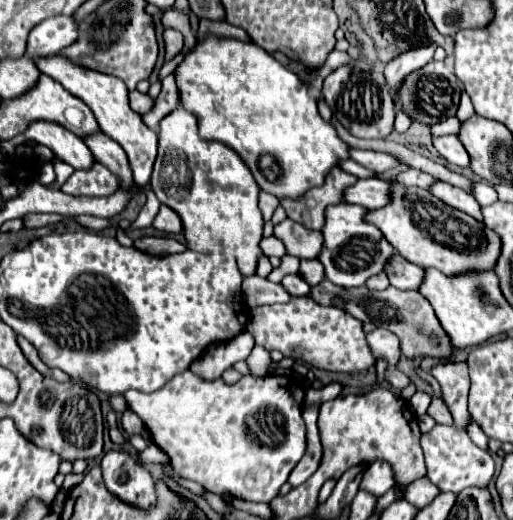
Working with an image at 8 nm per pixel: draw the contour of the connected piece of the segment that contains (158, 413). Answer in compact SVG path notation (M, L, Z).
M181 372L157 392L143 394L129 390L123 396L129 408L155 436L153 442L167 452L173 470L181 478L199 482L215 494L231 494L247 501L269 503L278 495L281 484L287 482L287 476L305 452L305 388L293 376L243 376L237 384L225 384L221 378L209 382L195 376L193 372Z

